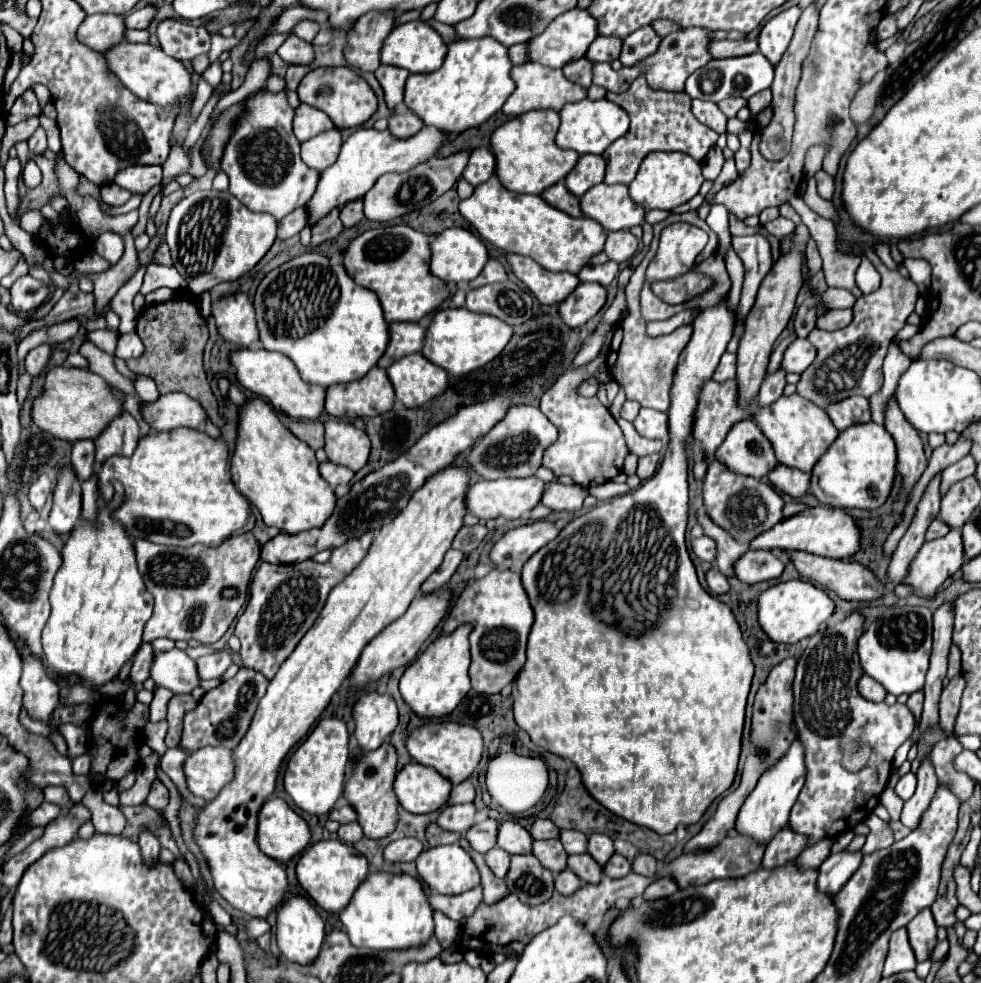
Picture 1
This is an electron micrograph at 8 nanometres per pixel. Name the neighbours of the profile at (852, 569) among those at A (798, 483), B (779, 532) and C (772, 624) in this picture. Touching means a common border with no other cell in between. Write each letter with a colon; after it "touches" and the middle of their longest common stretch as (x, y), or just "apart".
A: apart
B: touches (816, 554)
C: touches (814, 582)

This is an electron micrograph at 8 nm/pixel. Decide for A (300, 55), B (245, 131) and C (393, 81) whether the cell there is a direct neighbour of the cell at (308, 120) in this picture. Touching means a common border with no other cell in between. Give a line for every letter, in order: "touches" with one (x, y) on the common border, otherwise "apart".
A: apart
B: touches (292, 127)
C: apart

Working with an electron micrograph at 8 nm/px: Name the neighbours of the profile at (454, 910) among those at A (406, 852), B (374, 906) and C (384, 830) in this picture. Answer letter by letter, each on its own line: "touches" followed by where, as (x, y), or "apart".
A: apart
B: touches (430, 904)
C: apart

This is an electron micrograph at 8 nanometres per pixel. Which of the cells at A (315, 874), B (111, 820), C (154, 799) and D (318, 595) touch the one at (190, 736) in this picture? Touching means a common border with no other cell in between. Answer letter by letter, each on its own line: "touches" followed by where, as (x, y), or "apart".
A: apart
B: apart
C: apart
D: touches (257, 671)

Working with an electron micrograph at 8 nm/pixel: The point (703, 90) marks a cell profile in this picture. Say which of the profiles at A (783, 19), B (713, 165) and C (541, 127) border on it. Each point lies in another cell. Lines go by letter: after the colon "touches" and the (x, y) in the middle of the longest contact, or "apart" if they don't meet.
A: touches (766, 58)
B: apart
C: apart

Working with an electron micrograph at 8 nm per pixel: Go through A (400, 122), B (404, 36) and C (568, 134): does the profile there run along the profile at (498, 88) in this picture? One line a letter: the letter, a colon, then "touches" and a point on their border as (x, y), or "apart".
A: touches (416, 115)
B: touches (438, 68)
C: apart

